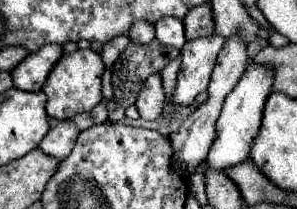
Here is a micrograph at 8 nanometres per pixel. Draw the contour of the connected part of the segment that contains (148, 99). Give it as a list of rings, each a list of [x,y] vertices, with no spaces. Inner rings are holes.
[[[156,73],[156,75],[150,75],[144,81],[144,87],[142,87],[142,91],[138,95],[138,101],[136,101],[136,109],[138,109],[142,119],[154,121],[154,119],[160,117],[162,105],[164,105],[162,77],[160,77],[160,73]]]

